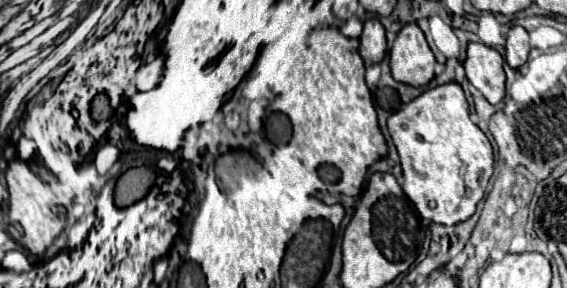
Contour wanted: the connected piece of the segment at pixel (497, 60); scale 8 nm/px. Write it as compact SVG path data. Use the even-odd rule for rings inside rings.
M468 43L466 47L466 59L464 59L464 71L468 81L492 103L500 103L504 97L504 57L484 45L484 43Z

